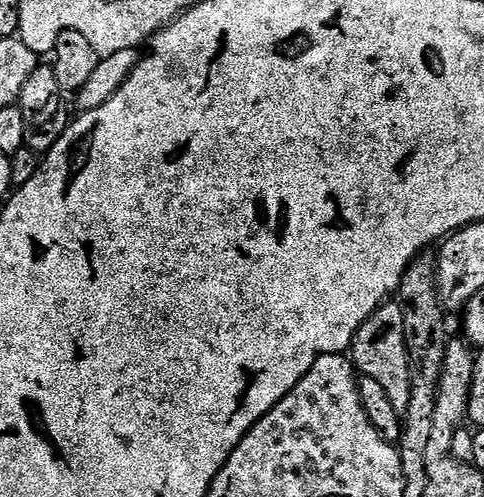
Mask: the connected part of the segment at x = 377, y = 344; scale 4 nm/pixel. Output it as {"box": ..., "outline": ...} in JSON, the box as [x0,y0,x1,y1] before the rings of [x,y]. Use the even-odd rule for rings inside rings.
{"box":[350,302,412,413],"outline":[[[385,302],[381,304],[366,322],[354,334],[350,349],[350,359],[360,376],[369,376],[382,386],[386,398],[390,398],[390,406],[400,413],[407,411],[410,406],[410,392],[412,390],[412,359],[408,356],[406,346],[406,318],[404,307],[399,302]]]}

